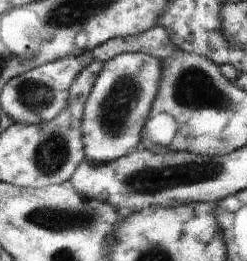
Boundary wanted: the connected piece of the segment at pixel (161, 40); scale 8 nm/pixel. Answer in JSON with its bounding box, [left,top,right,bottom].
[92,25,178,62]

